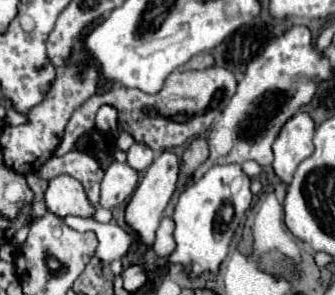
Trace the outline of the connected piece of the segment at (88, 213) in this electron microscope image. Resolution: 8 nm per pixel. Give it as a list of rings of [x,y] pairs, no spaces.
[[[60,175],[54,177],[48,183],[46,189],[46,205],[48,211],[52,211],[58,217],[68,217],[68,215],[76,215],[76,217],[94,217],[94,205],[90,205],[82,183],[76,181],[70,175]]]

